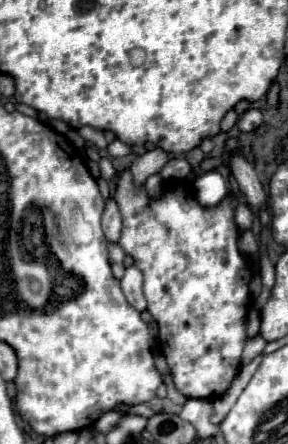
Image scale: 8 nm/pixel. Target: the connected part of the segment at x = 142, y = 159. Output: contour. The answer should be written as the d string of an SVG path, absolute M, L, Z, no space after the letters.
M160 148L148 150L146 154L138 156L138 158L134 160L134 164L130 166L130 172L132 172L132 176L134 176L134 184L136 184L136 186L144 186L146 178L152 176L152 174L156 174L156 172L160 172L162 166L168 162L168 158L170 158L170 156L168 156L164 150L160 150Z

